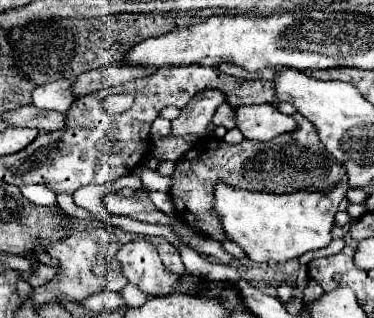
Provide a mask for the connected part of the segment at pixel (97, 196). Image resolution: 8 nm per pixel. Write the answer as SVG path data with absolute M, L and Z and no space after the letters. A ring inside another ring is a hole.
M83 186L73 194L73 200L77 206L87 208L91 214L95 214L97 218L103 218L107 224L111 224L113 216L105 210L101 198L109 192L109 186Z

